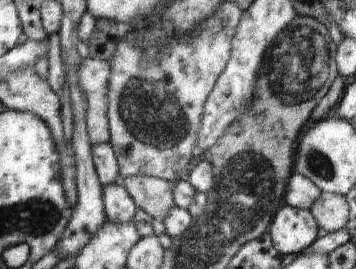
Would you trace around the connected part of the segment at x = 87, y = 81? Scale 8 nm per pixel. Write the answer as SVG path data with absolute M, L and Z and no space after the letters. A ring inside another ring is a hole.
M88 57L80 67L80 83L88 97L88 119L93 145L111 143L111 123L109 119L109 79L111 62Z

